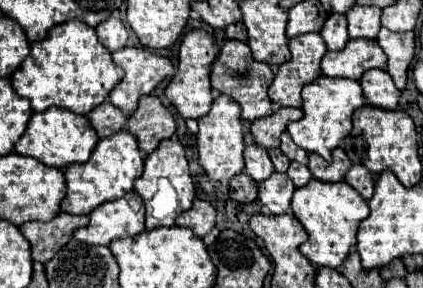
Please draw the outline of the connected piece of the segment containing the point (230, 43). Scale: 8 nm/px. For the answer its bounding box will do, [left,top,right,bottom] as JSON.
[210,40,274,122]

